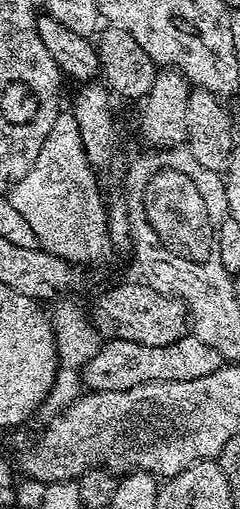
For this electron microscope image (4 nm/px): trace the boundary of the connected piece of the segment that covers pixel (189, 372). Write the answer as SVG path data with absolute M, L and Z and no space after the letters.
M193 335L177 339L177 343L169 343L165 347L145 347L141 343L107 339L100 344L97 355L89 359L83 368L81 381L88 390L97 393L125 391L141 383L201 379L205 375L213 375L213 371L220 369L224 363L223 357L217 355L213 347L201 343L201 339Z

